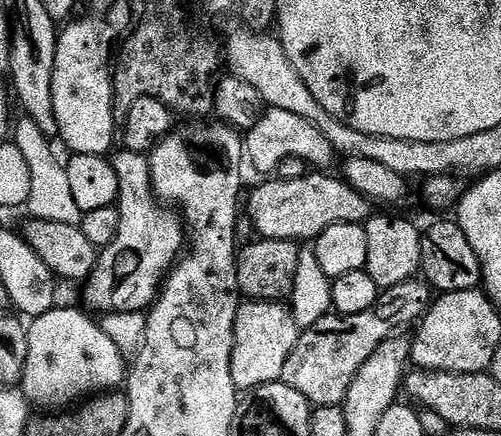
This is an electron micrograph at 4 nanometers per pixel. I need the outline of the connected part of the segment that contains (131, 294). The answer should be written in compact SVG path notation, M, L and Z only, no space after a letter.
M122 148L113 155L112 165L118 177L116 205L120 212L120 232L116 232L116 240L99 253L92 276L84 283L89 309L99 310L102 316L149 311L167 274L174 269L174 263L184 250L183 223L175 215L174 219L170 215L173 213L154 197L149 157Z

